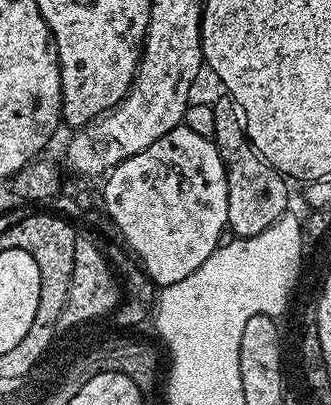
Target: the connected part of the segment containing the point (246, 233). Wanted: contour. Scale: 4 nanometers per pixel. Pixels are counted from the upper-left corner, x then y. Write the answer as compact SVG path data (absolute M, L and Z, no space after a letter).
M230 96L222 97L215 102L213 141L227 173L229 188L227 224L235 238L252 238L265 232L265 228L269 228L278 218L288 213L289 182L255 151L255 145L251 143L251 138L247 134L247 121L243 109Z

